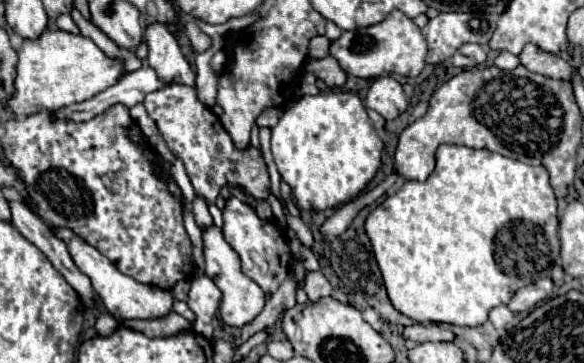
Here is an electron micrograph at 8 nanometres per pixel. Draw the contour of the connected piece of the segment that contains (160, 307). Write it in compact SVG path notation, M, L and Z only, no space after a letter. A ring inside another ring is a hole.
M52 229L52 233L68 245L68 251L70 251L74 263L78 265L78 269L82 273L86 273L90 277L96 295L104 301L104 305L110 311L110 315L114 315L118 321L128 321L128 319L160 319L160 315L170 315L172 313L174 297L172 297L170 291L164 291L164 289L160 289L156 285L138 283L132 277L120 273L100 251L96 251L90 245L86 245L70 229Z

